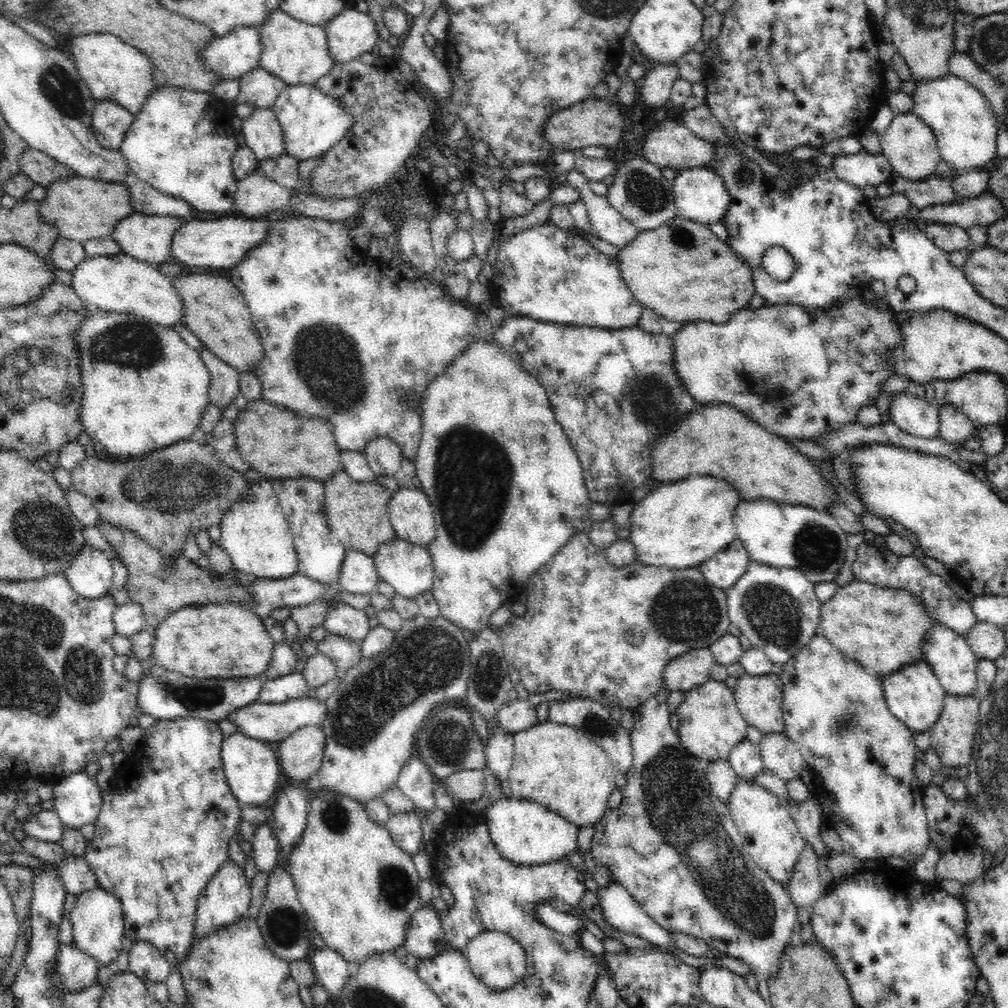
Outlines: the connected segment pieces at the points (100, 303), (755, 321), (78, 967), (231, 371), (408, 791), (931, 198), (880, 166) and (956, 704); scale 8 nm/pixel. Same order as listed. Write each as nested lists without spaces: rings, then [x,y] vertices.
[[[124,253],[88,256],[71,270],[71,274],[71,287],[89,309],[136,315],[165,327],[183,324],[183,299],[171,278],[154,265],[139,262]]]
[[[844,299],[844,304],[834,304],[832,308],[815,308],[807,310],[807,307],[795,304],[776,304],[776,306],[761,306],[759,308],[746,307],[736,311],[725,323],[712,323],[696,321],[685,323],[672,336],[672,346],[675,351],[675,370],[678,370],[679,381],[687,387],[687,391],[702,404],[728,404],[736,410],[747,414],[754,422],[763,426],[768,432],[778,435],[788,441],[797,438],[805,441],[819,440],[824,433],[840,429],[844,425],[856,422],[860,406],[866,404],[875,405],[875,400],[880,396],[880,384],[890,376],[890,370],[886,370],[882,356],[888,350],[894,353],[896,348],[903,345],[903,331],[895,322],[894,311],[887,310],[882,303],[867,302],[866,299]]]
[[[64,943],[56,958],[56,979],[60,980],[64,992],[80,992],[96,984],[99,966],[100,962],[78,950],[74,944]]]
[[[204,347],[198,351],[207,366],[208,374],[211,375],[211,385],[208,387],[209,403],[220,408],[231,404],[239,393],[240,372]]]
[[[414,752],[410,760],[402,766],[397,787],[415,804],[419,813],[435,810],[435,774]]]
[[[934,172],[925,179],[913,181],[907,178],[894,178],[895,192],[904,194],[913,206],[922,210],[930,206],[949,205],[963,201],[953,193],[951,182],[942,179]]]
[[[859,152],[848,155],[834,155],[831,168],[842,179],[861,188],[865,186],[877,187],[886,182],[893,172],[892,165],[880,152],[872,155]]]
[[[947,693],[945,696],[943,709],[936,724],[926,731],[931,737],[931,748],[934,748],[940,757],[942,765],[953,769],[969,763],[977,734],[979,704],[980,700],[975,695],[957,697]]]

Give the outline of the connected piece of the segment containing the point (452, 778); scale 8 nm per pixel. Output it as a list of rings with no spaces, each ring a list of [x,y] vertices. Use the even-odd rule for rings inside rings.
[[[459,770],[441,780],[446,792],[462,804],[476,802],[482,796],[485,784],[481,770]]]

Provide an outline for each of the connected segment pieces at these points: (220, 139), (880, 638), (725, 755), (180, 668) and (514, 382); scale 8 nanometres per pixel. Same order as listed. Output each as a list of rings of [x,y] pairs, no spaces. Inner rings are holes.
[[[163,86],[155,90],[146,101],[135,121],[128,128],[119,150],[126,157],[128,168],[141,181],[164,194],[180,198],[201,212],[232,210],[238,180],[232,174],[232,157],[239,147],[236,143],[238,126],[226,99],[213,93],[198,92],[178,87]]]
[[[854,579],[838,586],[836,594],[823,603],[816,634],[823,634],[846,658],[882,676],[922,661],[923,642],[936,625],[940,622],[935,620],[934,612],[928,612],[908,590],[892,590]]]
[[[708,679],[704,684],[689,690],[685,693],[685,698],[678,706],[676,714],[679,717],[678,737],[684,748],[692,755],[700,758],[702,762],[729,760],[731,750],[740,744],[740,741],[747,739],[746,728],[749,724],[736,706],[734,688],[728,687],[724,681]]]
[[[199,603],[184,606],[172,612],[155,628],[153,649],[149,654],[152,663],[190,678],[240,678],[265,676],[271,664],[274,641],[262,619],[252,609],[234,603]]]
[[[480,337],[471,342],[467,349],[447,366],[444,373],[436,376],[423,394],[421,410],[422,434],[414,462],[416,475],[420,479],[420,489],[428,496],[428,501],[432,504],[437,529],[436,539],[427,546],[435,570],[431,592],[439,605],[440,615],[471,636],[489,626],[490,616],[504,605],[510,590],[518,588],[520,583],[526,584],[529,578],[562,549],[574,534],[587,532],[595,525],[588,513],[592,500],[588,497],[582,465],[575,447],[555,419],[546,389],[529,372],[518,366],[516,361],[493,340],[488,341]]]

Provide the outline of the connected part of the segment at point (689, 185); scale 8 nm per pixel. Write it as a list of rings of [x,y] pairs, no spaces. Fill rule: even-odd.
[[[696,167],[677,171],[673,178],[676,214],[690,221],[709,225],[720,222],[731,204],[731,195],[727,191],[726,182],[719,174],[706,167]]]

